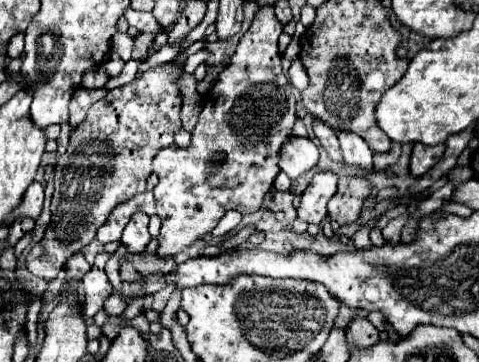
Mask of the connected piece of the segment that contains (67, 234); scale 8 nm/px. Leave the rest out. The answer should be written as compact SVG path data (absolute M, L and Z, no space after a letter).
M172 63L158 65L132 83L108 91L102 101L90 107L86 119L70 135L68 151L56 161L52 221L44 239L26 257L26 267L32 275L54 281L66 261L96 237L112 207L146 189L154 155L162 147L170 147L174 131L182 127L182 97L176 85L180 73L182 69Z

